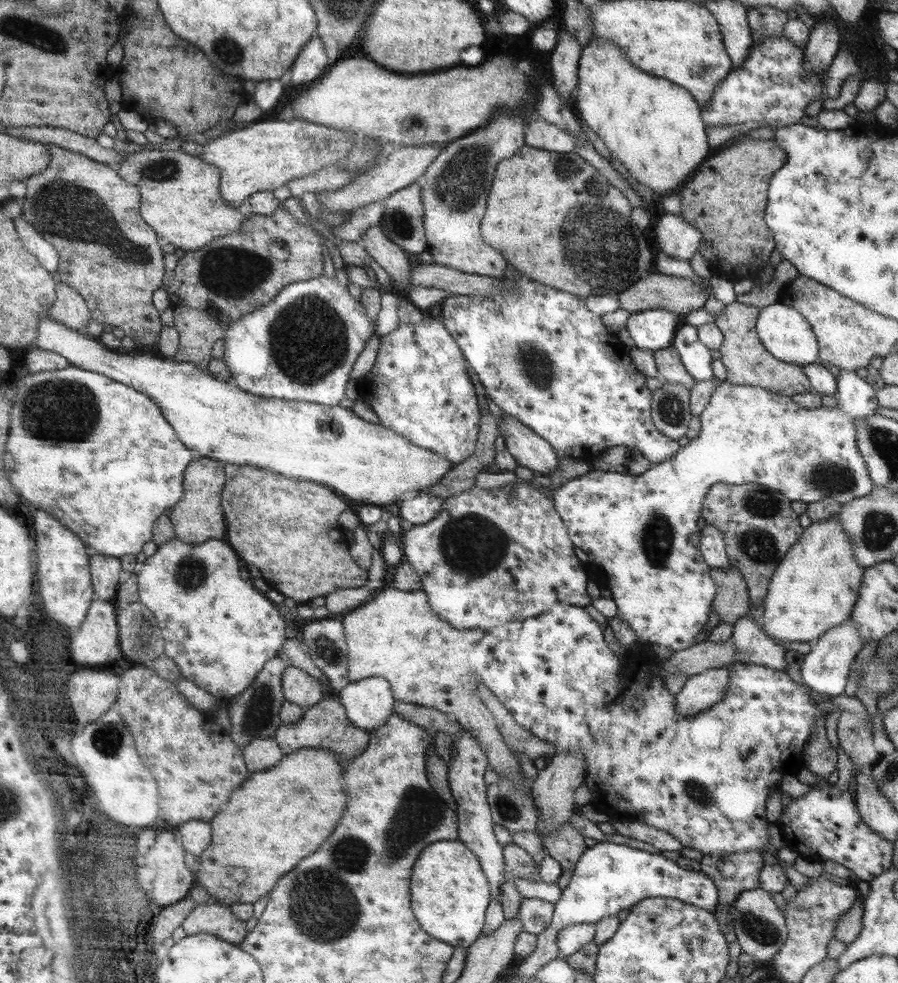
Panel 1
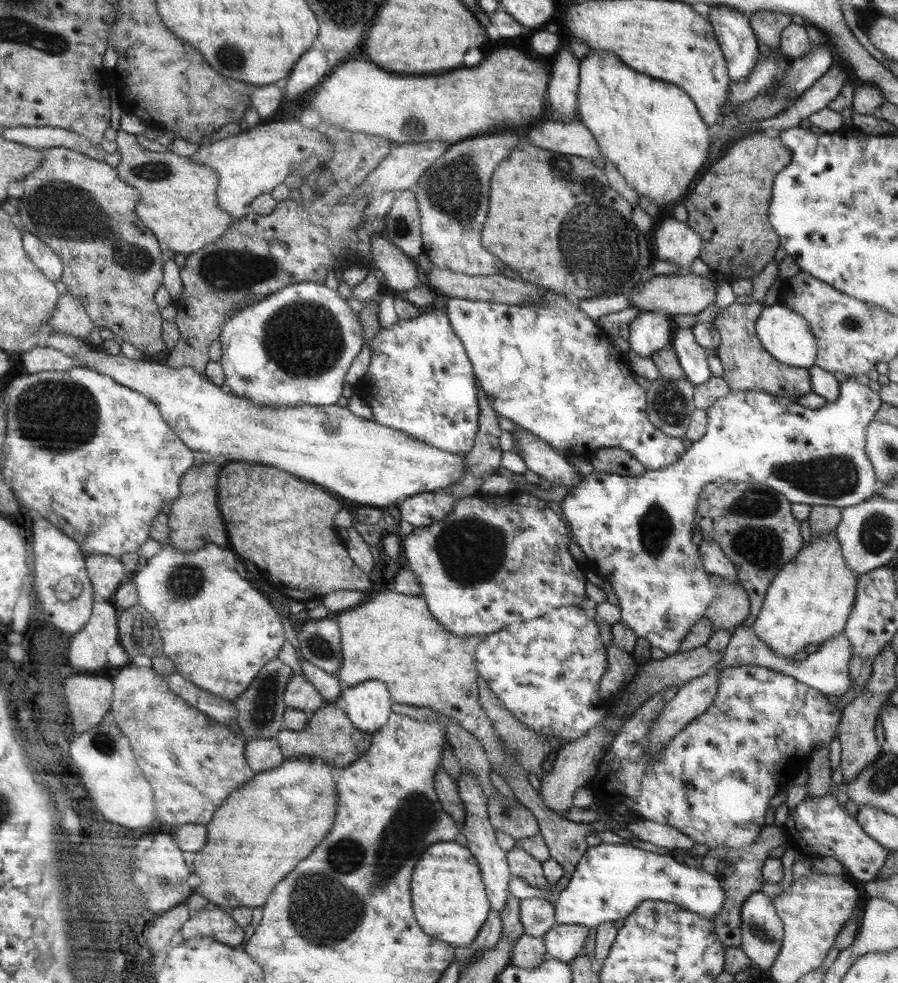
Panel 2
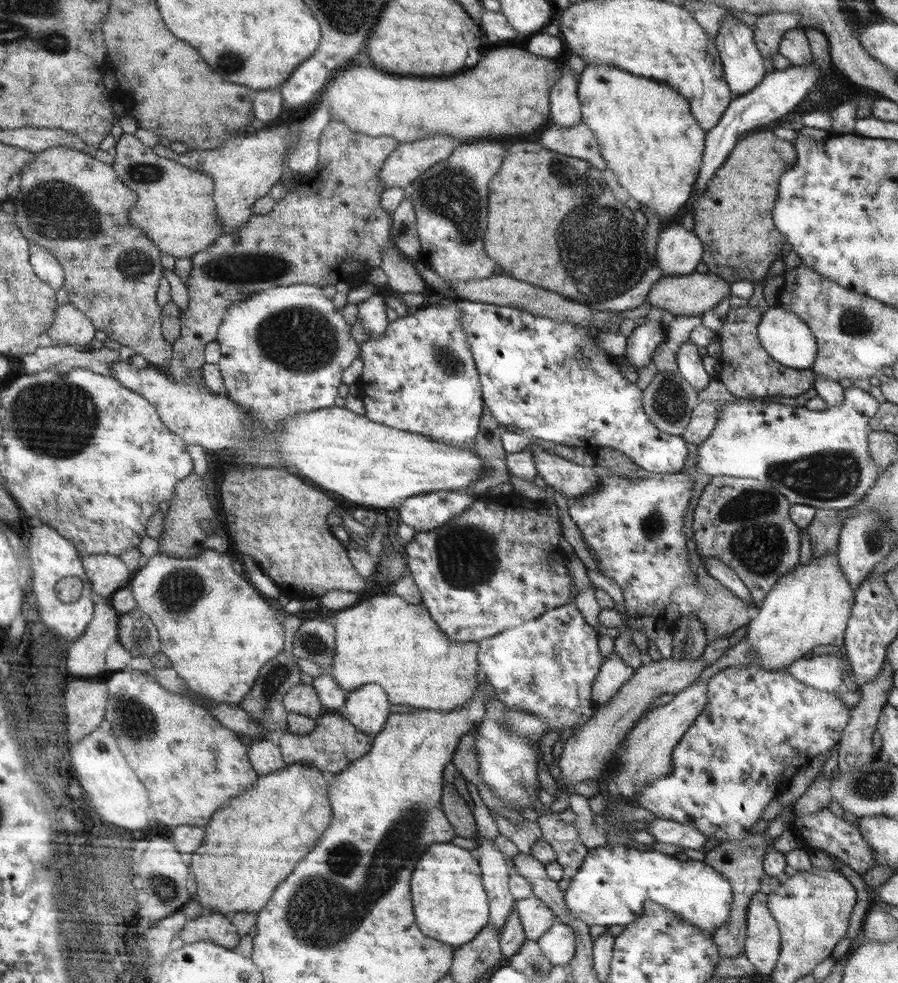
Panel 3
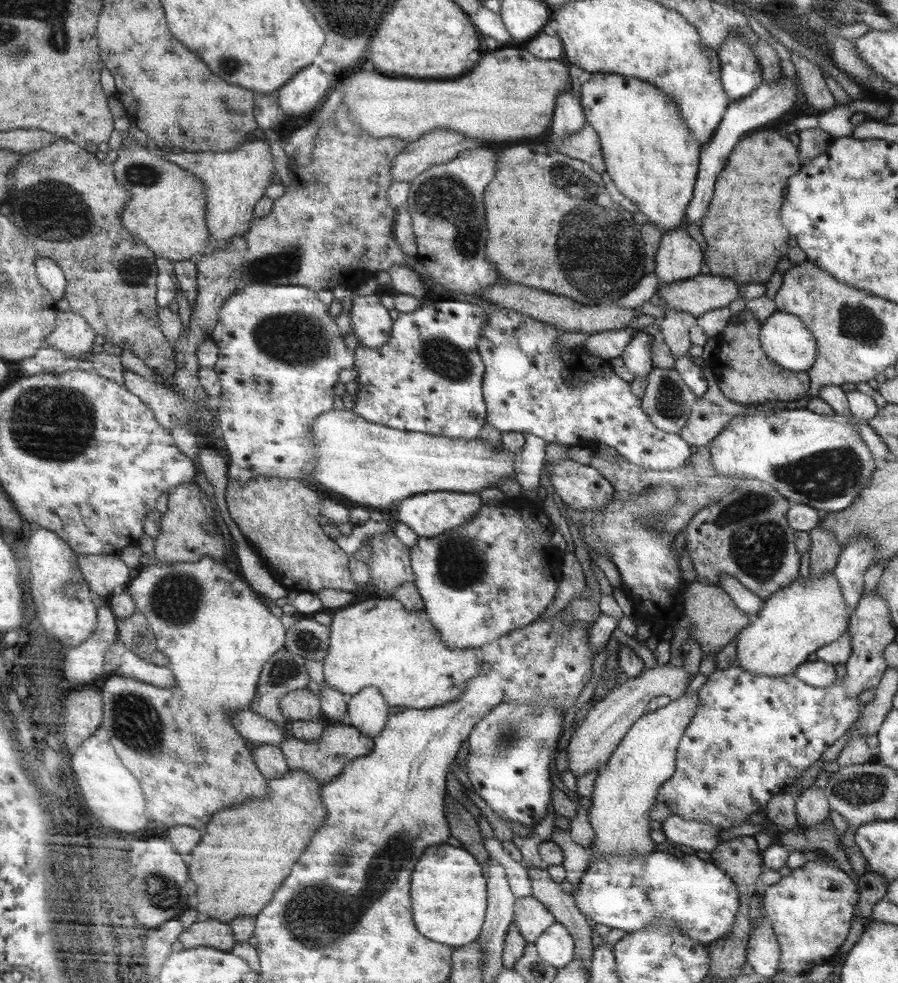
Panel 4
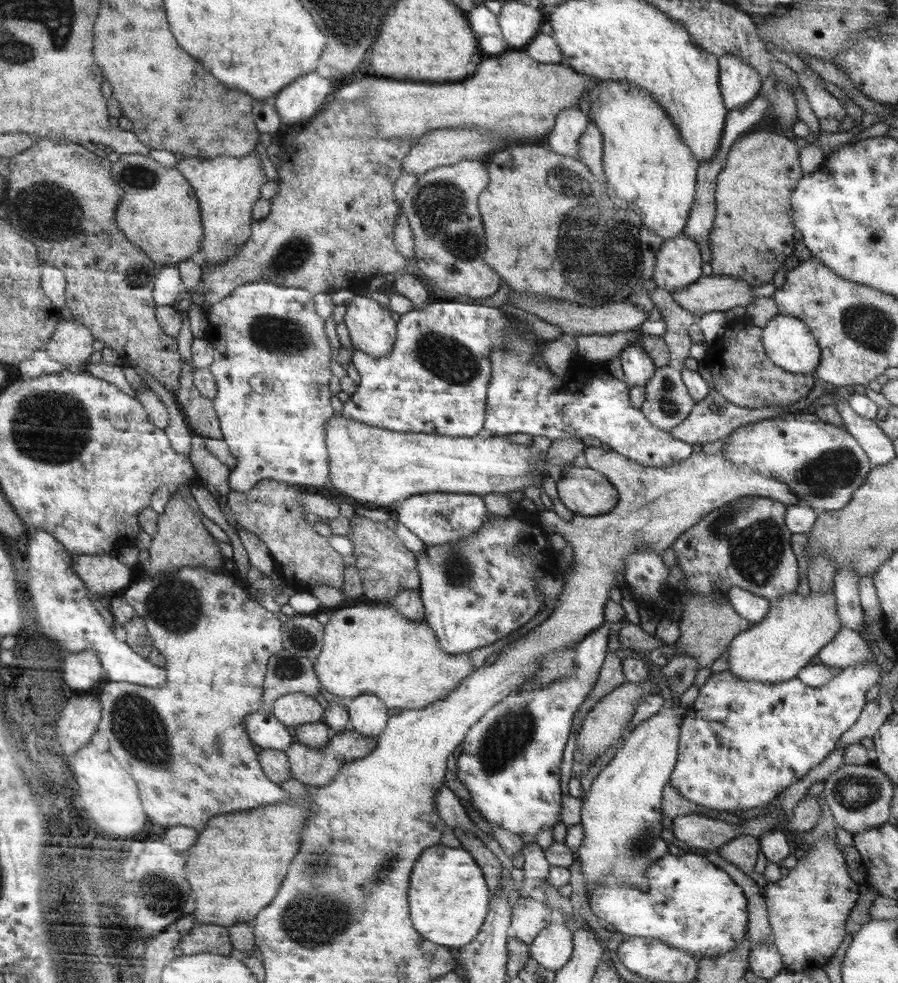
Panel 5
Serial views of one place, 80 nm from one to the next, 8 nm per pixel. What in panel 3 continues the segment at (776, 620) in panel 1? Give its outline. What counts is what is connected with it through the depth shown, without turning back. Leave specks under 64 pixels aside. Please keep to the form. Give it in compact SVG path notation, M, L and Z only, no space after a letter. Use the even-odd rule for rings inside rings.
M828 553L821 557L813 554L807 564L800 563L790 572L782 574L776 586L765 596L763 605L753 614L747 627L745 636L749 638L751 649L759 656L753 664L766 670L784 671L790 663L804 659L804 654L810 652L814 646L842 646L854 597L851 582L840 568L837 553Z

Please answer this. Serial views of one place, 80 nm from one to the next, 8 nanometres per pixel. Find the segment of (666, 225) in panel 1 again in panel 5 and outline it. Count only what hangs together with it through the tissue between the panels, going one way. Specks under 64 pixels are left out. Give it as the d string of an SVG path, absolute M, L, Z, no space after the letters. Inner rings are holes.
M684 232L674 238L663 239L655 256L652 280L664 290L675 291L693 285L702 276L702 258L694 241Z

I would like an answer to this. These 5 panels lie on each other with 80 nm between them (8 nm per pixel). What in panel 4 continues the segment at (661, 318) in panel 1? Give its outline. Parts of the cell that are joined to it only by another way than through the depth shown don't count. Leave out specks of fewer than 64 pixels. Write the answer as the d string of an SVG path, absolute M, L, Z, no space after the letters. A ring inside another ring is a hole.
M638 331L621 355L634 378L647 378L653 372L652 345L655 337L648 331Z

